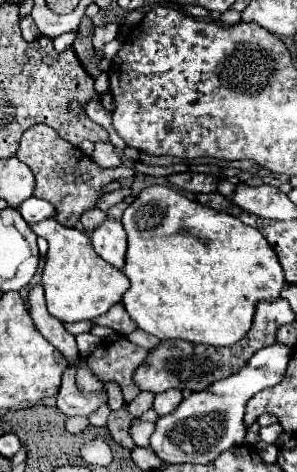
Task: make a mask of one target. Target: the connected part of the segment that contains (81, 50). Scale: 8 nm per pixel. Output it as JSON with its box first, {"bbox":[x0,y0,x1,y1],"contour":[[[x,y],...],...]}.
{"bbox":[72,17,104,79],"contour":[[[84,17],[84,19],[80,21],[78,35],[76,35],[76,41],[72,43],[72,47],[74,47],[74,51],[76,51],[78,59],[80,59],[80,63],[82,63],[84,69],[88,71],[88,75],[92,75],[92,77],[96,79],[96,77],[98,77],[100,73],[104,73],[104,71],[100,69],[102,57],[96,53],[96,49],[94,49],[94,45],[92,45],[92,33],[94,33],[94,23],[92,23],[90,17]]]}

